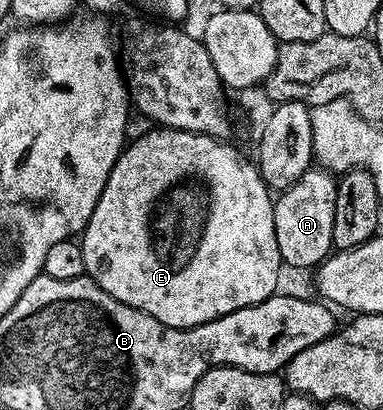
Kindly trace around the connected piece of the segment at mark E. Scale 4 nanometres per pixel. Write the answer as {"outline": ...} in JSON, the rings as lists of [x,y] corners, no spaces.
{"outline":[[[159,127],[124,146],[119,160],[109,173],[109,181],[105,181],[105,189],[81,232],[85,272],[98,287],[117,297],[117,301],[149,313],[166,327],[196,327],[233,313],[237,309],[257,305],[276,294],[278,287],[275,286],[279,283],[279,267],[281,268],[283,258],[277,249],[277,233],[273,229],[273,195],[263,184],[258,166],[252,160],[250,163],[237,148],[230,147],[229,144],[230,142],[222,139],[214,139],[212,135],[198,135],[192,131],[174,131],[172,127]]]}

